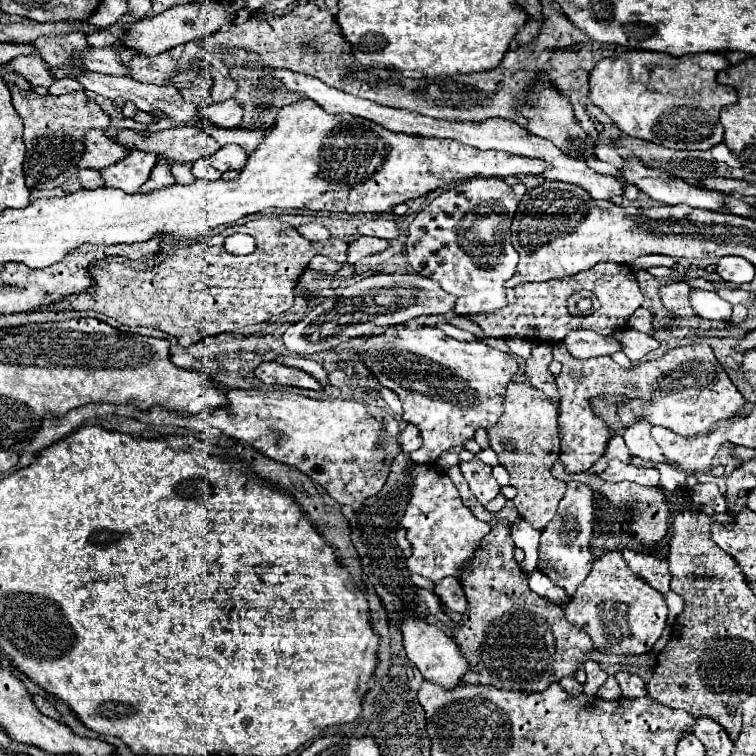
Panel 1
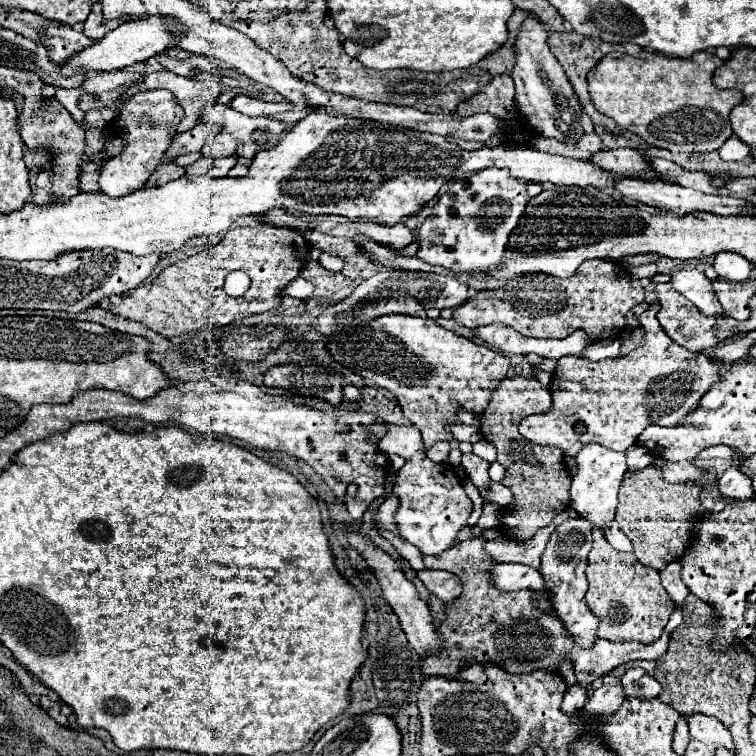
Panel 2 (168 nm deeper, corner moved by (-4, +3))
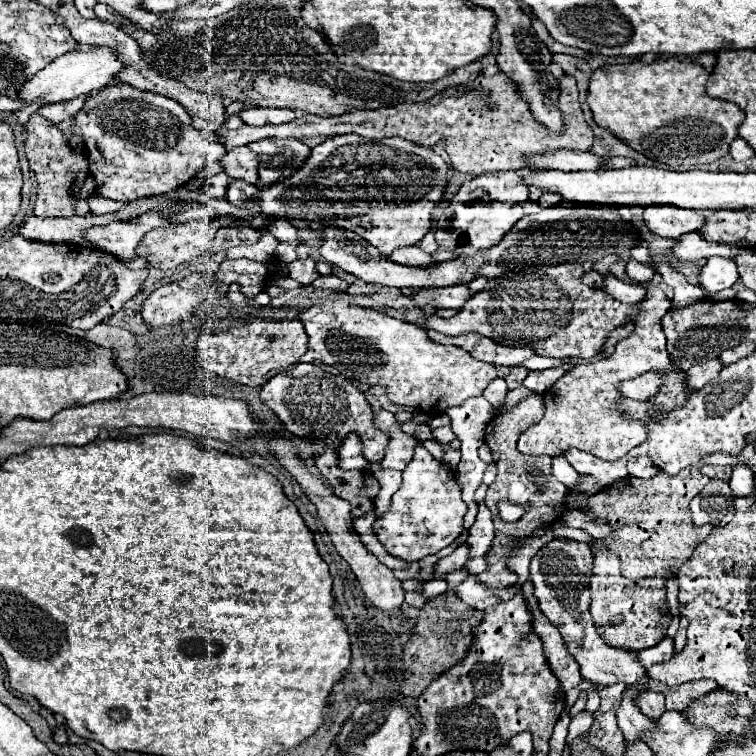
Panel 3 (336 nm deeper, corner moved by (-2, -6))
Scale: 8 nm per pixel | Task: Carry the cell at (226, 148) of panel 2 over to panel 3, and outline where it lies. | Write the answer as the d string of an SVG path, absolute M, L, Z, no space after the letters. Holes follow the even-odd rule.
M247 146L241 148L233 148L229 150L223 160L221 160L225 174L229 178L237 178L237 180L245 180L249 184L259 184L259 174L257 174L257 166L259 166L259 156L249 150Z

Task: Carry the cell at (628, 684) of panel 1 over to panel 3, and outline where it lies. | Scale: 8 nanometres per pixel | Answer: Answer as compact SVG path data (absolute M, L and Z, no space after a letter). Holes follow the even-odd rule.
M641 692L637 696L637 706L641 708L641 712L649 718L649 720L659 720L661 714L665 712L665 696L657 694L657 692Z

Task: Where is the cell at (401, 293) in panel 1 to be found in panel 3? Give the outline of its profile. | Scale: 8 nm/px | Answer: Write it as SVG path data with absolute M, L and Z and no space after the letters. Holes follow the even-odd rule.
M457 284L449 288L429 288L417 290L413 296L415 304L431 304L433 308L455 308L459 310L471 296L467 284Z

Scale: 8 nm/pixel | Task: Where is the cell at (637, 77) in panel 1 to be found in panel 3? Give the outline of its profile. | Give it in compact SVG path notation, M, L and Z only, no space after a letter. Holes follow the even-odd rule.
M655 58L651 64L635 60L629 64L605 66L593 72L587 90L587 104L593 112L597 126L609 130L619 140L627 142L639 154L645 154L651 160L667 164L673 170L695 168L705 162L715 162L729 152L731 142L737 138L739 124L743 122L743 110L725 100L713 100L705 92L709 72L697 64L677 58Z

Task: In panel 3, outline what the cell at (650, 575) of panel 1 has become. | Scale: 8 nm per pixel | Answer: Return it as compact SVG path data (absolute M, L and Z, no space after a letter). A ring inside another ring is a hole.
M669 578L667 580L667 602L669 602L669 612L673 616L679 616L679 600L677 600L677 580Z

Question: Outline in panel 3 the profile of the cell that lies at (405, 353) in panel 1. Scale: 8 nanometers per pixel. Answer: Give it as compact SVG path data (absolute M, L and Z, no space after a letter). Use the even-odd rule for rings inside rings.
M325 300L297 314L309 336L309 348L301 362L323 362L337 368L343 376L387 386L387 398L395 404L421 408L429 414L445 412L483 390L497 378L493 364L471 358L457 346L441 346L429 340L427 330L373 308L361 308L349 300Z

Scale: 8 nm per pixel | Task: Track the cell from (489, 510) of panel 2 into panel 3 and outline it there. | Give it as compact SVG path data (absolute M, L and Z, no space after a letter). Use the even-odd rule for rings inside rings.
M461 544L451 556L447 556L447 558L441 558L439 562L437 562L437 566L435 566L435 580L445 580L445 576L449 574L449 572L455 572L455 570L459 570L459 568L463 568L463 564L467 562L467 552L469 552L469 548L467 548L467 544Z

